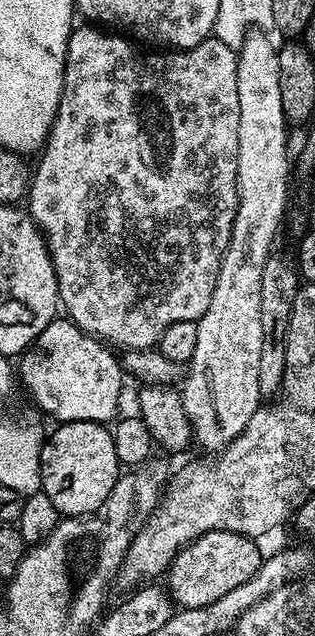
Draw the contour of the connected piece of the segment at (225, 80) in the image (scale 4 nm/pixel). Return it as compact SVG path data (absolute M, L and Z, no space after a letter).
M98 26L86 27L90 28L75 27L70 34L70 41L66 47L66 69L60 102L54 124L50 128L50 135L47 136L46 143L37 157L38 169L33 169L32 179L29 181L28 211L48 241L50 257L58 279L58 298L65 315L85 332L111 345L119 344L122 350L154 348L164 330L172 326L172 322L199 320L208 310L208 302L212 302L212 290L216 290L216 274L220 274L220 262L224 258L224 250L232 234L232 222L236 218L238 205L236 194L236 158L240 146L240 94L236 94L238 57L235 49L224 46L224 42L213 38L181 50L141 52L138 49L141 47L131 42L125 35L115 34Z

